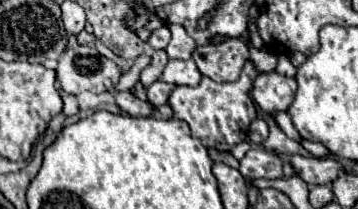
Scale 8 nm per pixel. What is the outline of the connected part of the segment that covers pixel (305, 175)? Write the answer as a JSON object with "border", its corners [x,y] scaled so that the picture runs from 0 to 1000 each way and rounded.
{"border":[[[813,746],[807,775],[818,785],[830,842],[852,861],[863,890],[880,880],[925,880],[947,813],[953,785],[936,756],[846,756],[846,746]]]}

